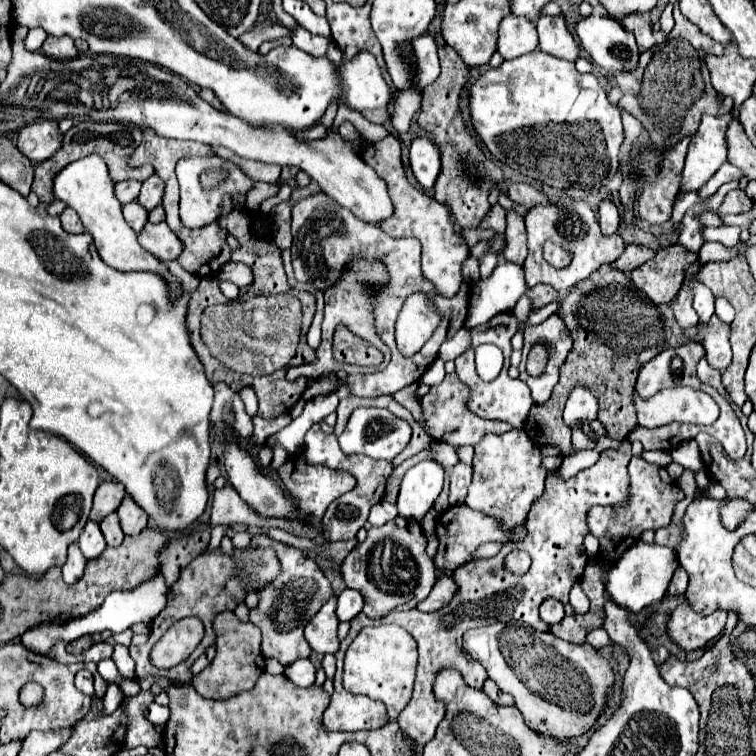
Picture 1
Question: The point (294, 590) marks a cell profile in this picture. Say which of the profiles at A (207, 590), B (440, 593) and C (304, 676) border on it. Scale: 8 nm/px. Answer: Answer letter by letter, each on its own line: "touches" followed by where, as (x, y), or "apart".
A: touches (277, 560)
B: apart
C: touches (298, 658)

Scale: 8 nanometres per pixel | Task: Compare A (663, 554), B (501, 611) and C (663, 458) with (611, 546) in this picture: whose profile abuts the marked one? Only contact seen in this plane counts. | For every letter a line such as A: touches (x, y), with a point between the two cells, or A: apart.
A: touches (617, 561)
B: touches (612, 506)
C: touches (650, 462)

